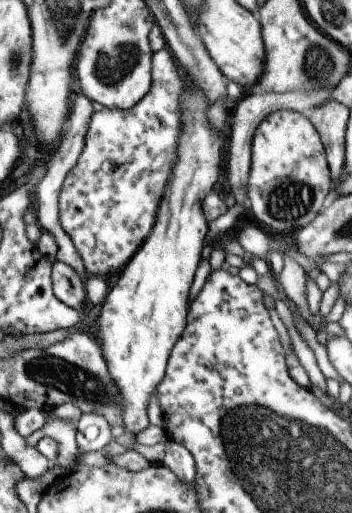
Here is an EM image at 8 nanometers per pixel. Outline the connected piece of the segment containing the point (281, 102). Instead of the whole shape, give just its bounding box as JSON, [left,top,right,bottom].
[226,88,330,204]

